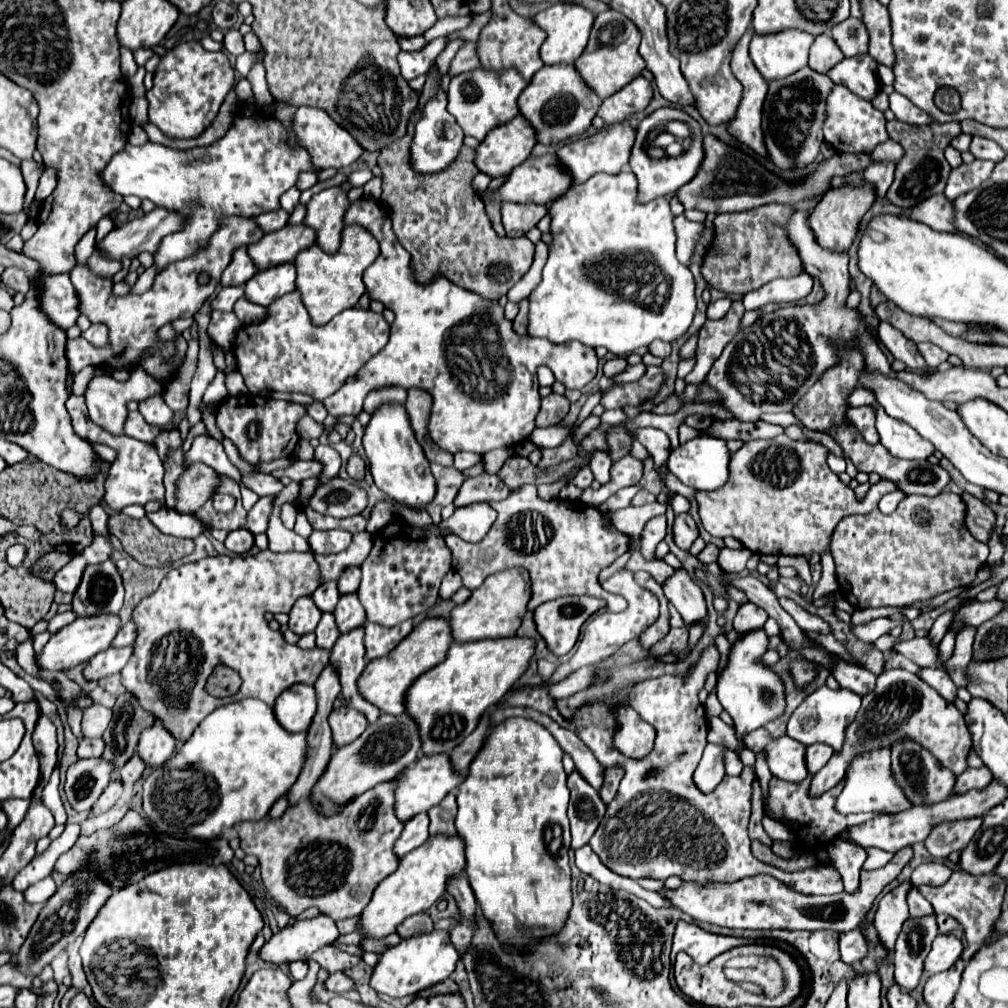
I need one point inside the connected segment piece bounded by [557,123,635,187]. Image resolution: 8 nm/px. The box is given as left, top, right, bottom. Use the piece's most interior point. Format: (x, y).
(607, 151)

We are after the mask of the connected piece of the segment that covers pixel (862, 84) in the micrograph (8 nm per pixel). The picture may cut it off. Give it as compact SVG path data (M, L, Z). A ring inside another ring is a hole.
M869 55L847 57L839 65L835 65L827 75L837 85L851 89L855 95L867 101L871 101L879 91L877 63Z

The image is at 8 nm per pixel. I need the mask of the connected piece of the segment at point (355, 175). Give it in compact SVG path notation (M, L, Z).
M365 169L365 171L353 171L347 181L349 181L349 185L353 185L353 187L361 187L364 186L371 177L373 177L373 173L371 173L369 169Z

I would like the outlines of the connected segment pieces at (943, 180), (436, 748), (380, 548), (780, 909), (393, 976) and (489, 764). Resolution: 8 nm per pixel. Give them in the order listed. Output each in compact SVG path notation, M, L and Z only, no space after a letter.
M897 119L887 121L889 137L905 149L905 155L897 163L897 169L895 169L895 181L887 191L887 199L893 205L909 209L909 207L917 205L919 201L923 201L925 197L943 193L943 189L947 185L947 177L951 173L951 167L949 167L943 153L945 153L945 147L951 143L951 139L961 133L961 125L959 123L945 123L939 127L941 127L941 131L933 131L933 125L917 127L917 125L907 125L903 121L897 121Z
M523 637L453 643L445 661L419 675L405 693L405 711L419 727L423 755L449 753L477 727L481 715L519 681L533 657L535 641Z
M395 519L373 537L373 549L363 561L361 571L363 577L357 595L367 611L367 621L393 627L435 605L439 585L451 571L451 549L447 549L435 523L429 527L413 527L403 519Z
M901 849L895 857L881 869L875 871L861 871L861 887L855 895L803 895L795 893L795 889L775 881L771 875L759 877L745 877L743 881L735 881L733 885L695 885L695 883L681 883L677 889L663 887L659 891L673 907L681 909L683 913L691 915L697 921L709 921L715 925L725 925L731 929L831 929L837 933L845 933L857 929L865 919L867 911L871 909L873 899L881 893L881 889L891 883L901 869L913 857L913 849Z
M431 931L419 937L403 939L399 945L389 947L381 957L379 963L373 969L373 975L369 979L369 985L379 993L387 997L407 997L417 995L423 989L429 989L441 981L445 981L459 959L457 949L451 945L449 931Z
M511 717L503 725L495 725L495 733L487 737L487 745L479 749L465 781L455 791L459 805L455 825L465 841L465 873L483 915L507 945L529 945L531 939L553 935L563 927L571 909L571 869L567 859L569 789L565 787L567 773L563 771L561 755L563 749L543 725Z

